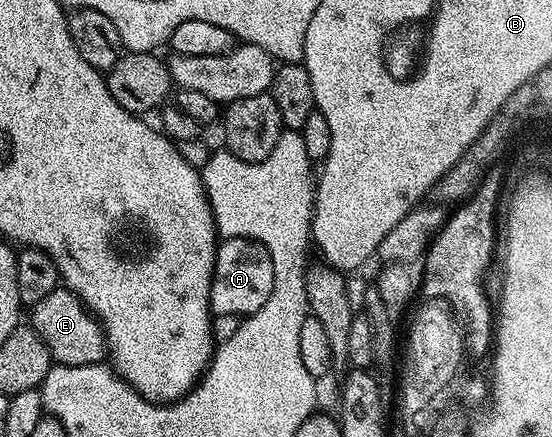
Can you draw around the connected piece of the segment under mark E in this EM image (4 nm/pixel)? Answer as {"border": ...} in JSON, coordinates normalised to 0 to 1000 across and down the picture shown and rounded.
{"border":[[[118,654],[98,659],[94,673],[60,696],[51,714],[51,739],[87,792],[98,833],[152,838],[181,833],[194,822],[192,764],[178,739],[178,725],[165,716],[136,668]]]}

